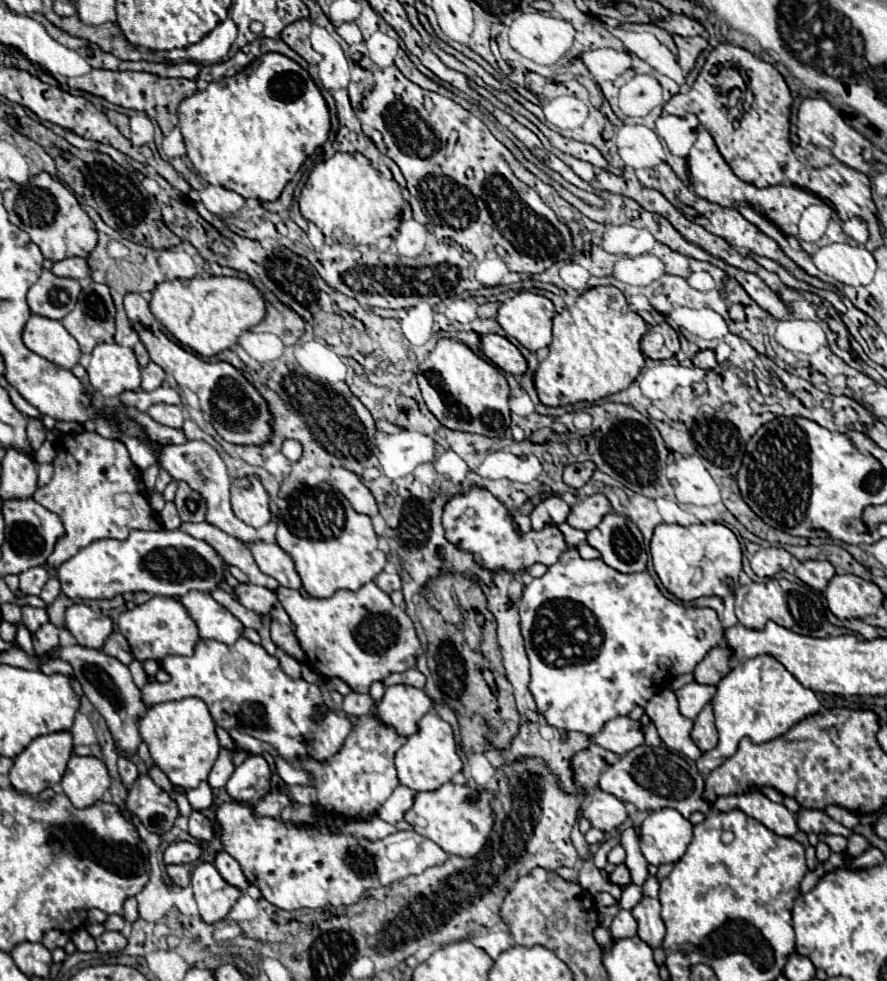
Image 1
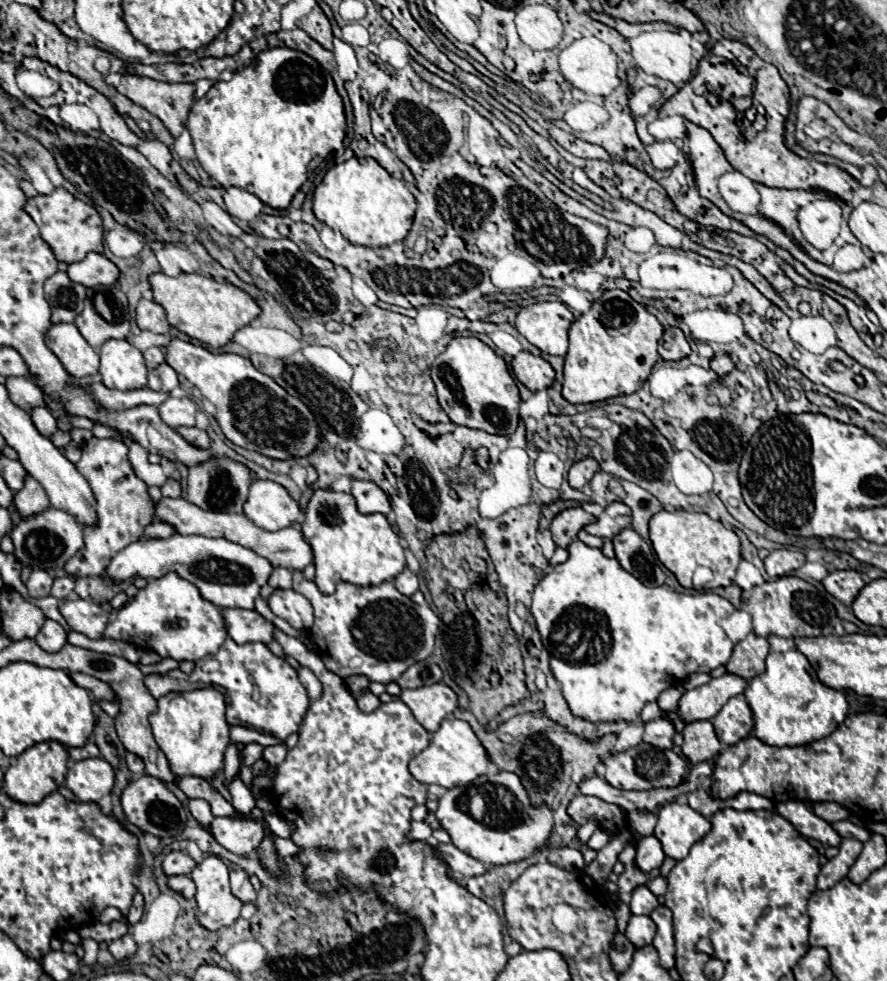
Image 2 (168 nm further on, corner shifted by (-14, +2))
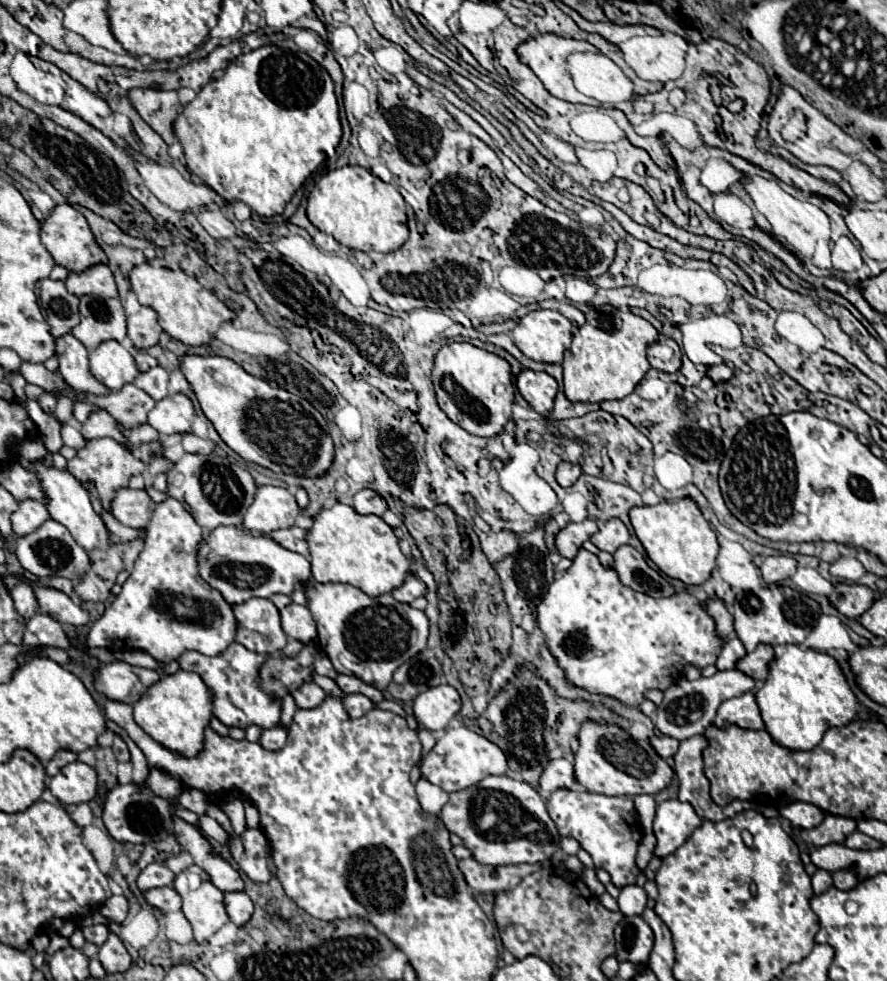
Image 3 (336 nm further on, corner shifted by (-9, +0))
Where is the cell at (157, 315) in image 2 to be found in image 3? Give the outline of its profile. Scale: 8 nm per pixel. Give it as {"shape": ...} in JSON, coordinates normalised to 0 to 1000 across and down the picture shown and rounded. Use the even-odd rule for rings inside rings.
{"shape":[[[159,313],[152,321],[143,323],[143,339],[152,354],[163,356],[179,350],[182,333],[177,329],[177,319],[170,313]]]}

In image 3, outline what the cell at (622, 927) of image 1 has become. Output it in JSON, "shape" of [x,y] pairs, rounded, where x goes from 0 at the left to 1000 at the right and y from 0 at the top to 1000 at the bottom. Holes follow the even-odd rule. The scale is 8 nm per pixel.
{"shape":[[[702,935],[693,945],[693,973],[716,984],[732,978],[736,965],[736,949],[723,935]]]}

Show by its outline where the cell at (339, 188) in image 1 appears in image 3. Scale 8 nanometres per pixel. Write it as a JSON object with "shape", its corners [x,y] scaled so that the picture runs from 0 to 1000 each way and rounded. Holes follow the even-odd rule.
{"shape":[[[389,168],[378,174],[371,174],[364,178],[353,195],[348,197],[346,204],[346,221],[360,235],[375,240],[384,250],[402,256],[427,256],[427,258],[439,258],[450,254],[459,242],[459,219],[457,219],[457,203],[452,197],[441,189],[432,187],[427,180],[423,180],[418,174],[405,170],[405,168]]]}

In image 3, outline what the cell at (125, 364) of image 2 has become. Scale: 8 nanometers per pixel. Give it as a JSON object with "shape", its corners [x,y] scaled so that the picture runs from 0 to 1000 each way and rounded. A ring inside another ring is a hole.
{"shape":[[[116,348],[105,360],[100,360],[100,374],[107,386],[125,399],[139,397],[157,382],[150,362],[132,348]]]}

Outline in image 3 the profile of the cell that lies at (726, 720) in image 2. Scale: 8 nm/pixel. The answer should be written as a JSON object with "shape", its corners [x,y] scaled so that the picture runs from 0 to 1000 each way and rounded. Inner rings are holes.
{"shape":[[[838,706],[833,710],[815,715],[808,723],[804,739],[811,743],[820,743],[822,739],[831,739],[835,743],[860,743],[860,733],[856,729],[851,708]]]}

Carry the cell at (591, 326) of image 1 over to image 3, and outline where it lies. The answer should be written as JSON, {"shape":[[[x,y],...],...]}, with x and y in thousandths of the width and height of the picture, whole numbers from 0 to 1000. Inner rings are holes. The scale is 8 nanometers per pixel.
{"shape":[[[680,311],[671,317],[671,325],[662,327],[646,341],[641,360],[635,366],[635,399],[646,411],[678,411],[682,407],[702,407],[714,401],[716,392],[734,376],[727,356],[741,348],[741,335],[711,317]]]}

